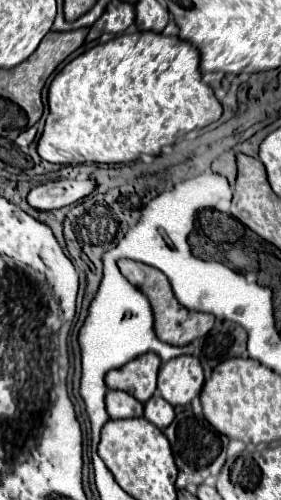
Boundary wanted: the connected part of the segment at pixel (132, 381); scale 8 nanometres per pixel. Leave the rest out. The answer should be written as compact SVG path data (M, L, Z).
M144 353L132 359L128 365L112 369L106 377L108 389L120 389L146 403L156 391L156 377L160 371L160 357L156 353Z

